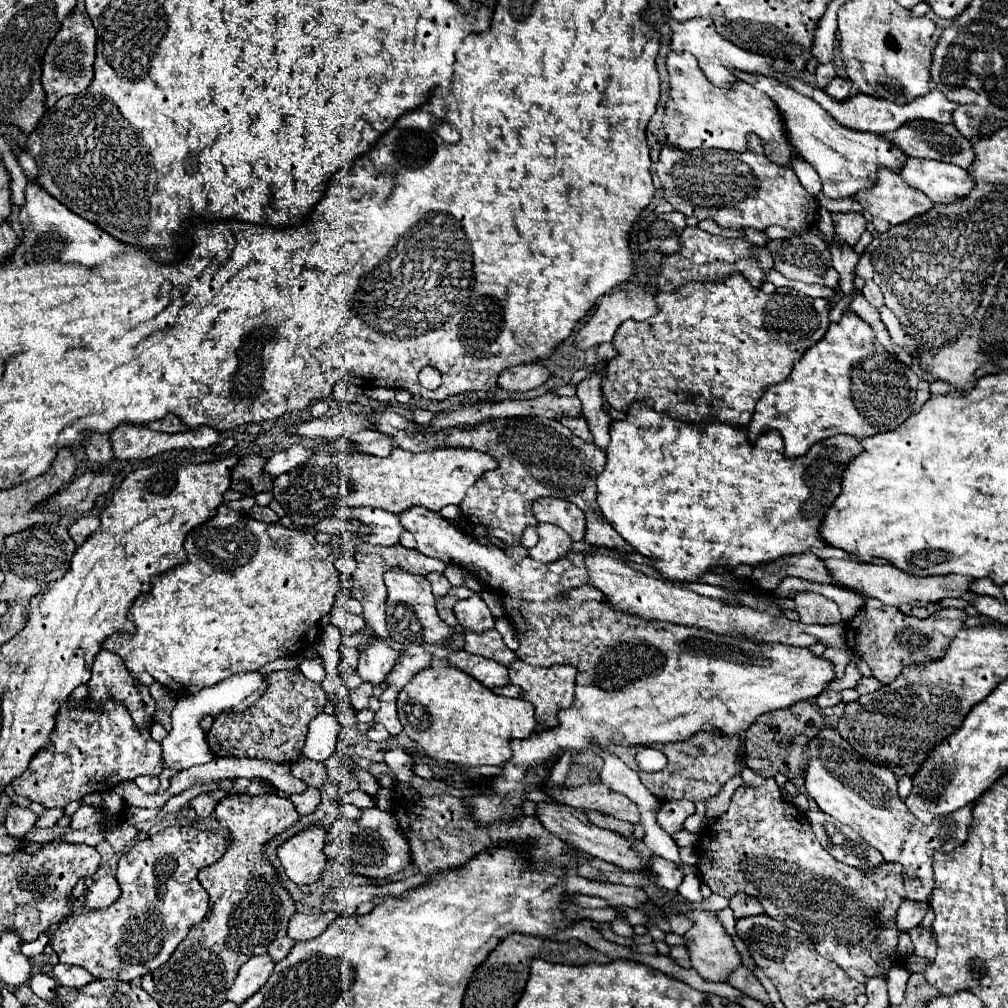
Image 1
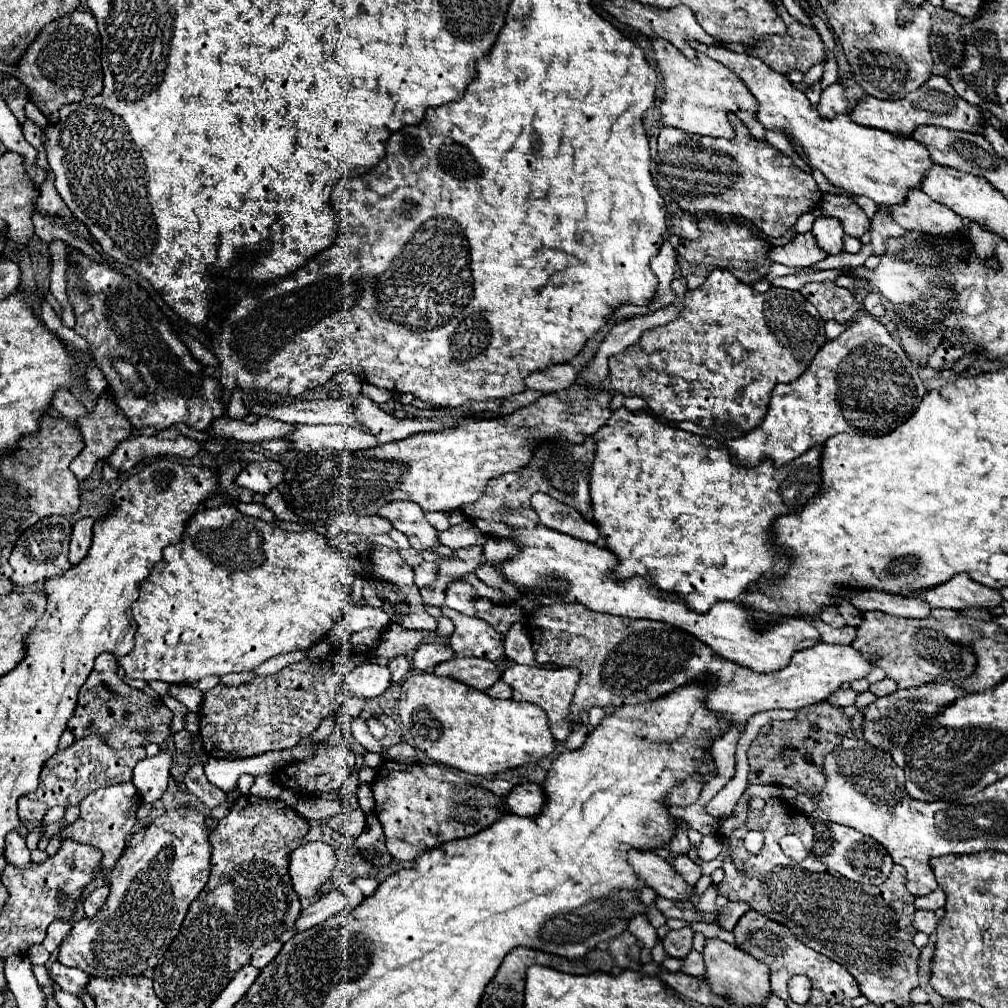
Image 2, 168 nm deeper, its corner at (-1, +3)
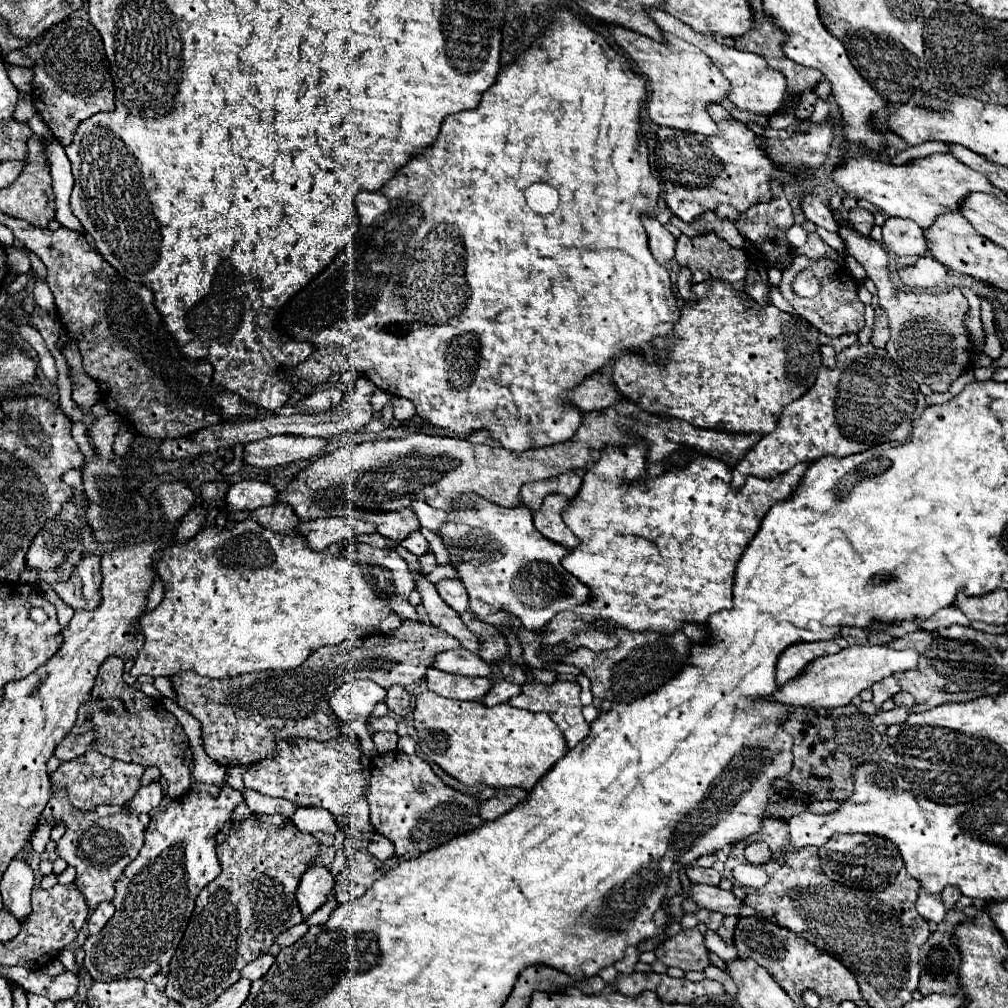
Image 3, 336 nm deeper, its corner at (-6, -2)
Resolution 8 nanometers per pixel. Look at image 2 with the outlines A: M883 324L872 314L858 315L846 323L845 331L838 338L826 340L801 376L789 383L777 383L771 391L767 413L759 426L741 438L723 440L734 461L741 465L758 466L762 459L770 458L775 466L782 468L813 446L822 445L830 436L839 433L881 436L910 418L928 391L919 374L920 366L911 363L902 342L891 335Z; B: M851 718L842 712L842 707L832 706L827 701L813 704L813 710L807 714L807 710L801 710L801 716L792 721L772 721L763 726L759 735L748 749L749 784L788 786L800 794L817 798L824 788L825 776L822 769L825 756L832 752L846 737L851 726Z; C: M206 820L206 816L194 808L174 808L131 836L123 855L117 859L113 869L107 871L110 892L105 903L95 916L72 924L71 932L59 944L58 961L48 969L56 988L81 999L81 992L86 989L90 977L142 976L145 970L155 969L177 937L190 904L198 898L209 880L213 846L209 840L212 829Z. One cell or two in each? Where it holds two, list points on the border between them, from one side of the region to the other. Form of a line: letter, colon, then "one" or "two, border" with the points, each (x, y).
A: one
B: one
C: two, border (58, 961), (82, 969), (90, 976)

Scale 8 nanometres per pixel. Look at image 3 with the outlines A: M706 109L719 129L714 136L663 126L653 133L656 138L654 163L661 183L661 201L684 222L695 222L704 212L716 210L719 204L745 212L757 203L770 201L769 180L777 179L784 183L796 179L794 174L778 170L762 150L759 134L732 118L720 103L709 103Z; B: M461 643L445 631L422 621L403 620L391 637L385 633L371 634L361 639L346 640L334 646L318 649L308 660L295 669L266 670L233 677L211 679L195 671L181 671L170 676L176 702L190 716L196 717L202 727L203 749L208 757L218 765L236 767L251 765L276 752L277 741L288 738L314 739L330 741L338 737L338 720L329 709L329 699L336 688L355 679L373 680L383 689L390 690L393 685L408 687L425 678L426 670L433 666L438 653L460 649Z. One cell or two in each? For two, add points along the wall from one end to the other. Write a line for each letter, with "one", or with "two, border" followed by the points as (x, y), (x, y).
A: one
B: one

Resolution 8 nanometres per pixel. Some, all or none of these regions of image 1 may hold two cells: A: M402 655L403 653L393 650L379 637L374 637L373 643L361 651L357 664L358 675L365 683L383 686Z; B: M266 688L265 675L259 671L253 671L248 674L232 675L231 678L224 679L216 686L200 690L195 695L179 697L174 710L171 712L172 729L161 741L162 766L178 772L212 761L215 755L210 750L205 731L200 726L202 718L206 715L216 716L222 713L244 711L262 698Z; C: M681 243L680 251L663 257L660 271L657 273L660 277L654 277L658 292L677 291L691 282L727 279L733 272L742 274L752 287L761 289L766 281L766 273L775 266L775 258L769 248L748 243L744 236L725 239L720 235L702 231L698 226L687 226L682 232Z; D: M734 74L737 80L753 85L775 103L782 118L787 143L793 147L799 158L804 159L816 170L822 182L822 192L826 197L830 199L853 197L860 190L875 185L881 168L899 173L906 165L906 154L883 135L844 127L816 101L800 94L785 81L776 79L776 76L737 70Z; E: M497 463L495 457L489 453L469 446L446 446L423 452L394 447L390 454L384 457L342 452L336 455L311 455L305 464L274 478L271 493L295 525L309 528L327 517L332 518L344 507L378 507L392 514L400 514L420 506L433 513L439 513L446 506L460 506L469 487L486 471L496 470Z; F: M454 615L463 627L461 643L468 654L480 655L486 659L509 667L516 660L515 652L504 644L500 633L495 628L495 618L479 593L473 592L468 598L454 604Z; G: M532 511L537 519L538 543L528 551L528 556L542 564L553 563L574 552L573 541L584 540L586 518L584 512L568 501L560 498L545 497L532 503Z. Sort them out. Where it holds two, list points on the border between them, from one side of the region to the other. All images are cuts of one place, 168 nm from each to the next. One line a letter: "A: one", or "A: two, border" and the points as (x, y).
A: one
B: one
C: one
D: one
E: one
F: two, border (494, 628), (483, 631), (464, 630)
G: two, border (538, 523), (548, 522), (557, 525), (573, 540)

